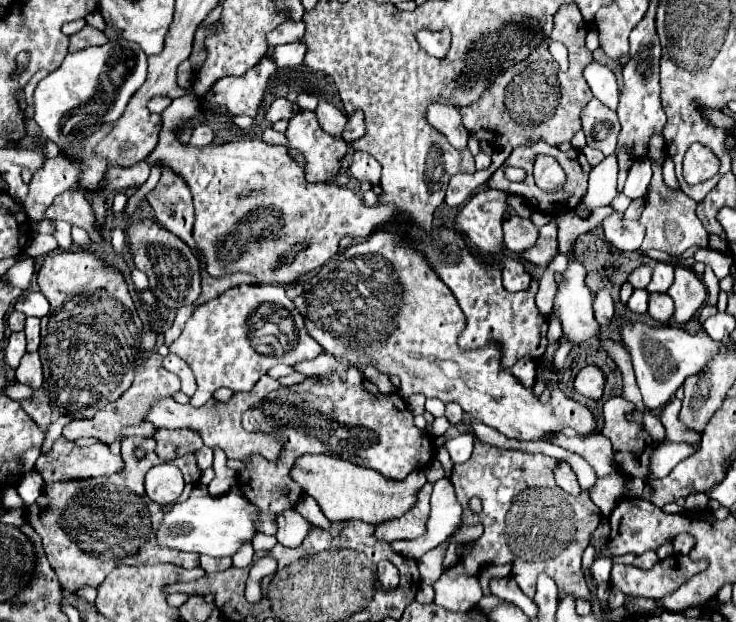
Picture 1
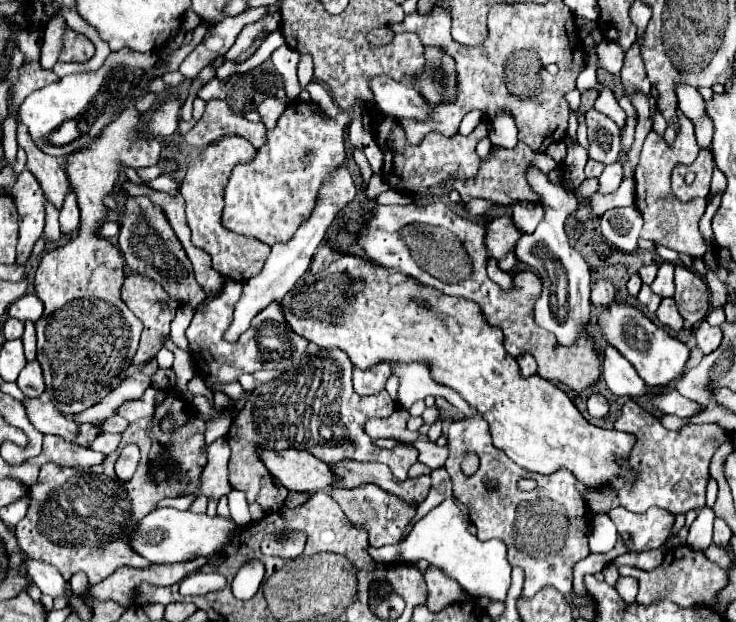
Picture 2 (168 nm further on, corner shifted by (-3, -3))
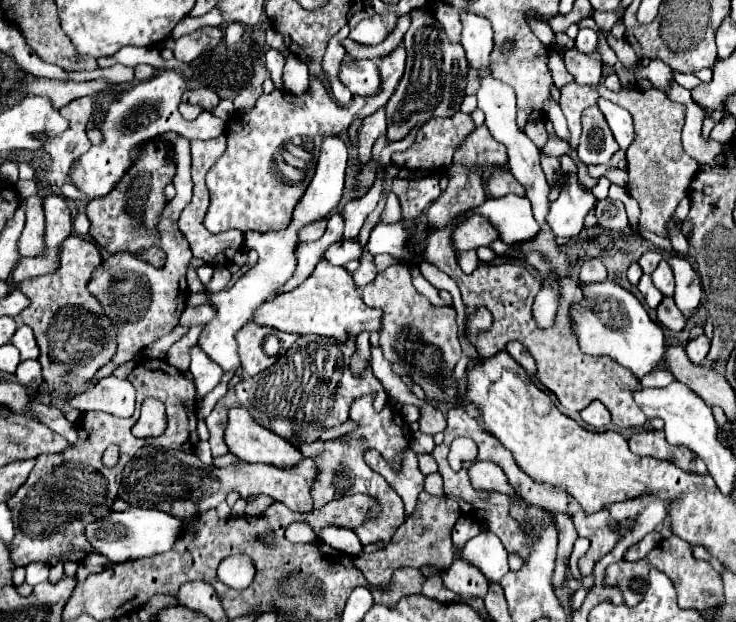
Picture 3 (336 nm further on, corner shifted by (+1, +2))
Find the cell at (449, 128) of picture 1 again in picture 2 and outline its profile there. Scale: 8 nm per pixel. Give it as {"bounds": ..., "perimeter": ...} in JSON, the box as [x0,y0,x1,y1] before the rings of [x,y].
{"bounds":[369,77,433,121],"perimeter":[[[373,77],[369,85],[375,107],[385,115],[391,115],[395,119],[411,117],[425,121],[433,111],[433,107],[423,101],[413,85],[403,85],[399,81],[393,81],[391,77]]]}

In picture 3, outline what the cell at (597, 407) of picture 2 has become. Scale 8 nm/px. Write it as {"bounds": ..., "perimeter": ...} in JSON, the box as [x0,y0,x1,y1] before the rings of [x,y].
{"bounds":[581,400,611,428],"perimeter":[[[595,400],[595,402],[591,402],[587,408],[583,408],[583,410],[581,410],[581,418],[583,418],[589,426],[593,426],[593,428],[601,428],[601,426],[605,426],[605,424],[611,422],[611,414],[609,414],[607,406],[601,404],[599,400]]]}

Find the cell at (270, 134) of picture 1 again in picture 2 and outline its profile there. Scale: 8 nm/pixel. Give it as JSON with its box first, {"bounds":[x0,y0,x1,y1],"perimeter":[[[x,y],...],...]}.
{"bounds":[181,99,267,149],"perimeter":[[[211,99],[205,103],[205,113],[201,121],[187,135],[183,135],[181,141],[191,147],[203,149],[225,135],[239,135],[251,141],[253,147],[261,147],[265,143],[265,131],[267,129],[263,123],[251,123],[235,115],[229,109],[227,101]]]}

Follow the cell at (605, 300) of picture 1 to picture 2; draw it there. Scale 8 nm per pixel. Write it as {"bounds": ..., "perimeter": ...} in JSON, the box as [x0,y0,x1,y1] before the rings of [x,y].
{"bounds":[591,279,615,307],"perimeter":[[[601,279],[591,285],[591,303],[595,307],[607,307],[613,299],[615,299],[615,289],[613,289],[611,281]]]}

